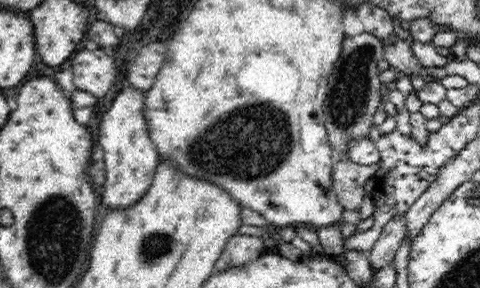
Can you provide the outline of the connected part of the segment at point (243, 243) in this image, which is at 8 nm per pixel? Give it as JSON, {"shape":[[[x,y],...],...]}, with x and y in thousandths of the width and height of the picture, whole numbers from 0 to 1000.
{"shape":[[[490,813],[475,833],[460,892],[448,910],[448,944],[502,924],[552,885],[554,858],[544,823]]]}

